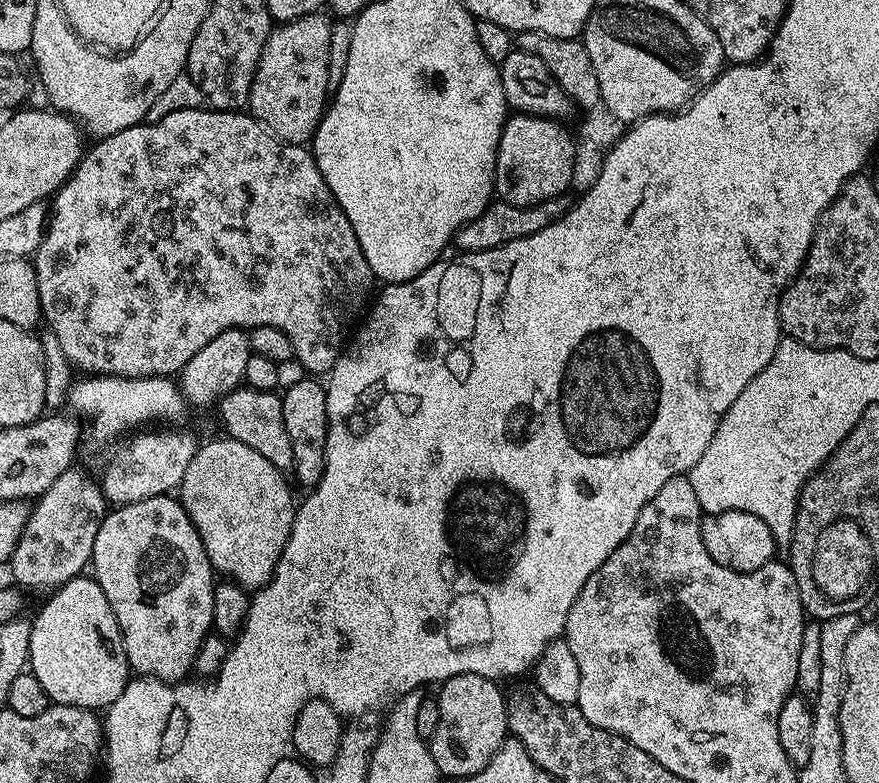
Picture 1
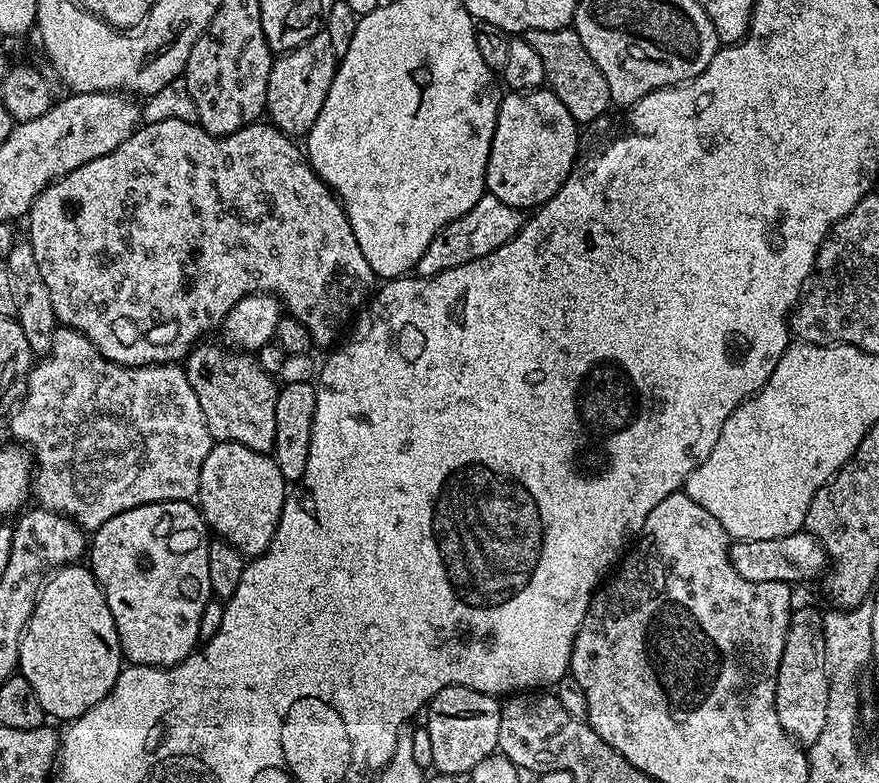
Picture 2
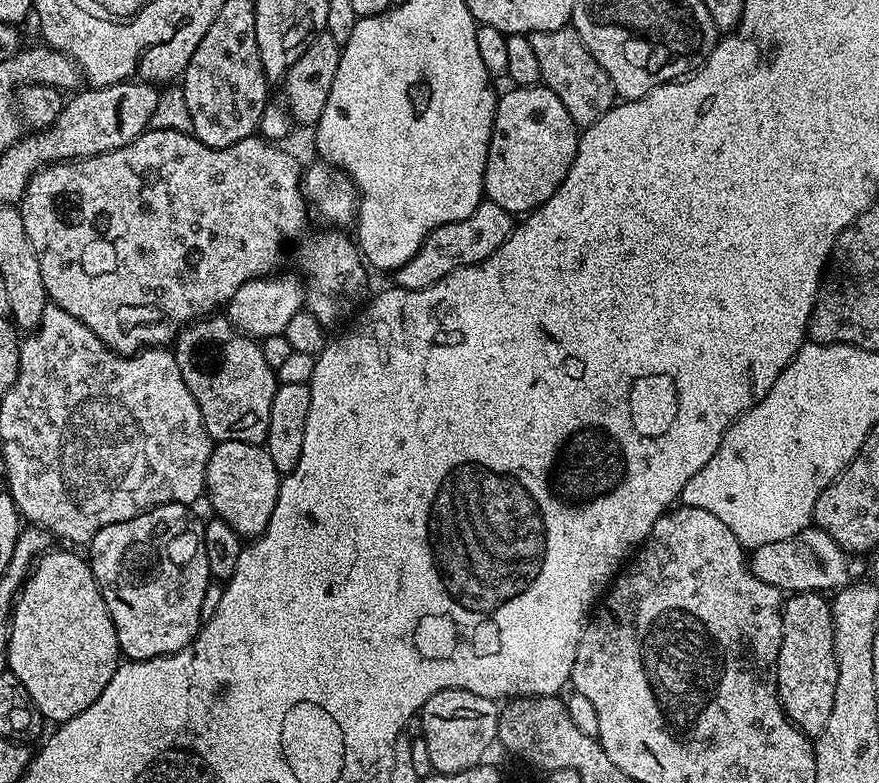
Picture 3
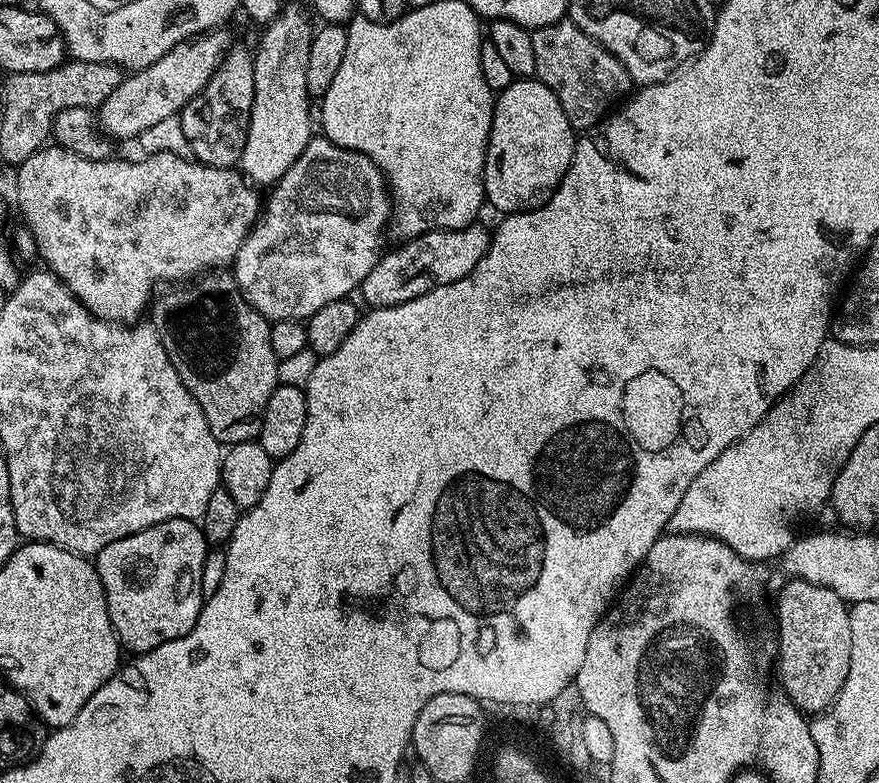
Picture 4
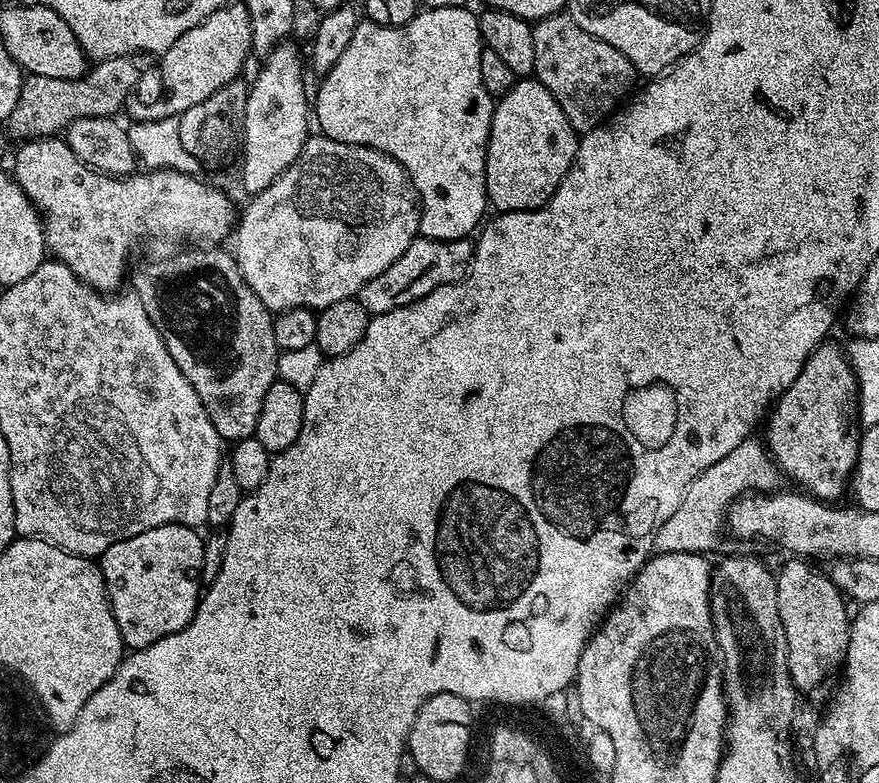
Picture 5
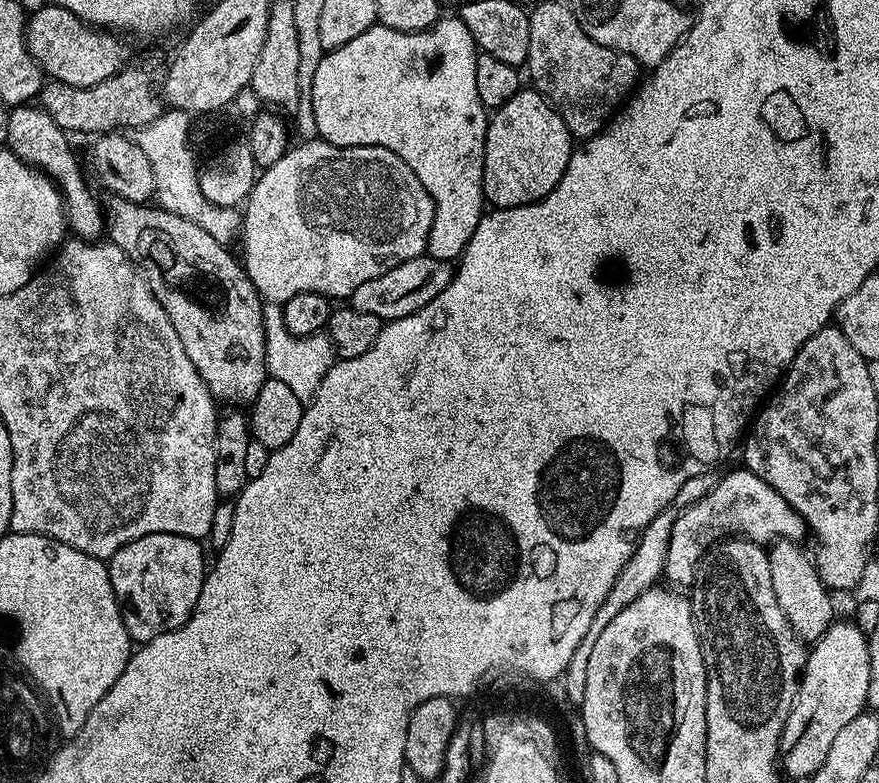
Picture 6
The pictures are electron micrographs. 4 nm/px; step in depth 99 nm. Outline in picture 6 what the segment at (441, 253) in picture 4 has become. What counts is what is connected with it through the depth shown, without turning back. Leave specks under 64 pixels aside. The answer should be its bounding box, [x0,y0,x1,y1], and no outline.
[350,254,454,322]

